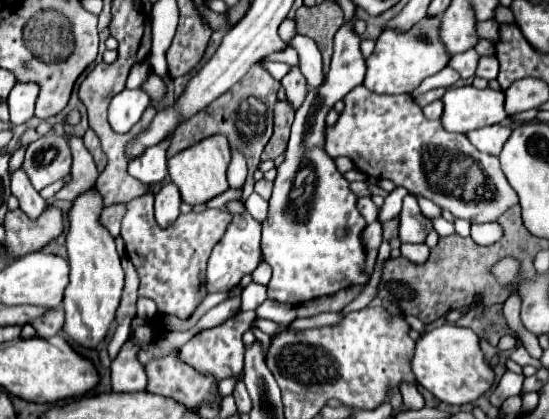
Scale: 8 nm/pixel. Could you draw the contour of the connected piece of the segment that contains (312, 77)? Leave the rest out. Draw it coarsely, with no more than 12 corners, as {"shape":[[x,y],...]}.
{"shape":[[305,35],[289,43],[299,55],[299,69],[311,87],[321,85],[321,51]]}

